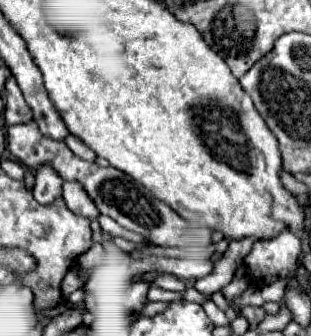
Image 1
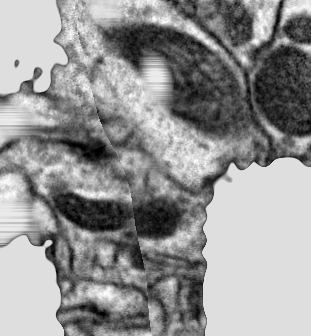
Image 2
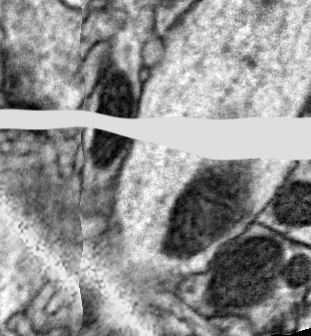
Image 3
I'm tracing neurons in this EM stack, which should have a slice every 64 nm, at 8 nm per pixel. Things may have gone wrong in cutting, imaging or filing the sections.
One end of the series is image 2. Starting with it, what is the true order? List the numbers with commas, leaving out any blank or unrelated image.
2, 3, 1

